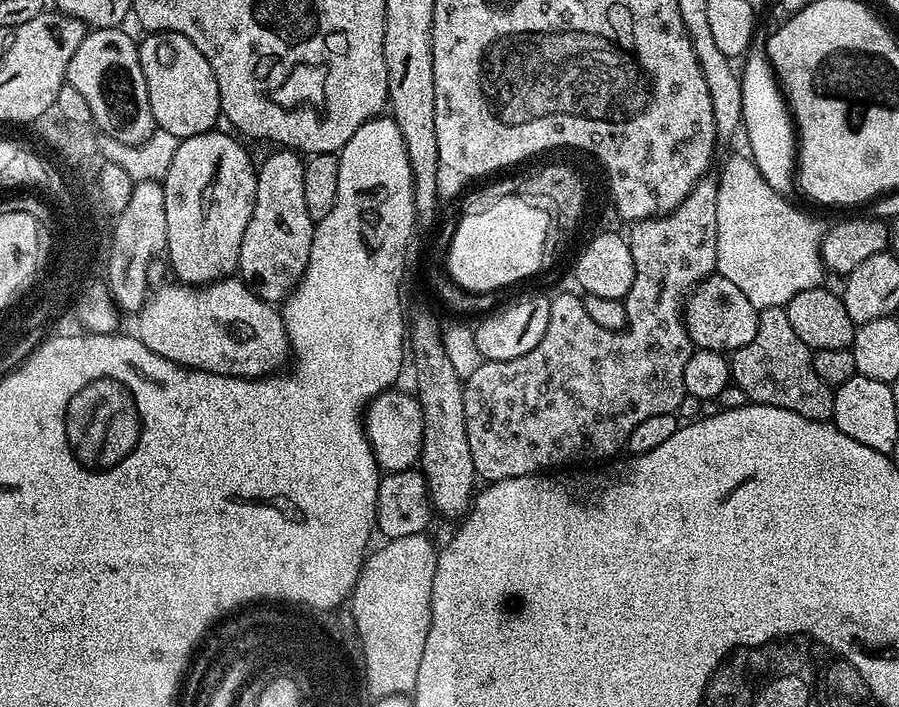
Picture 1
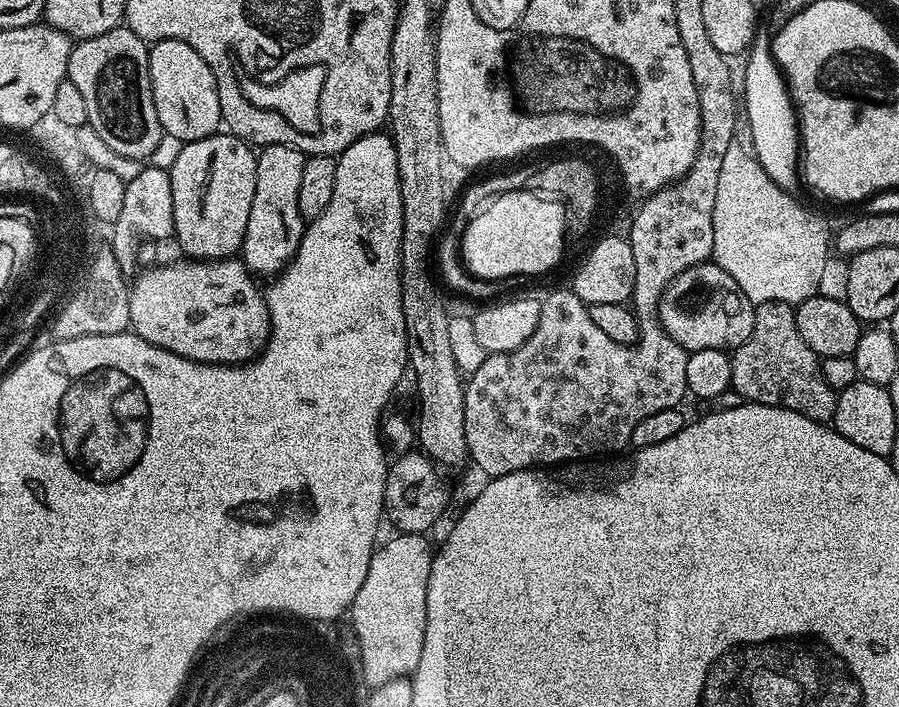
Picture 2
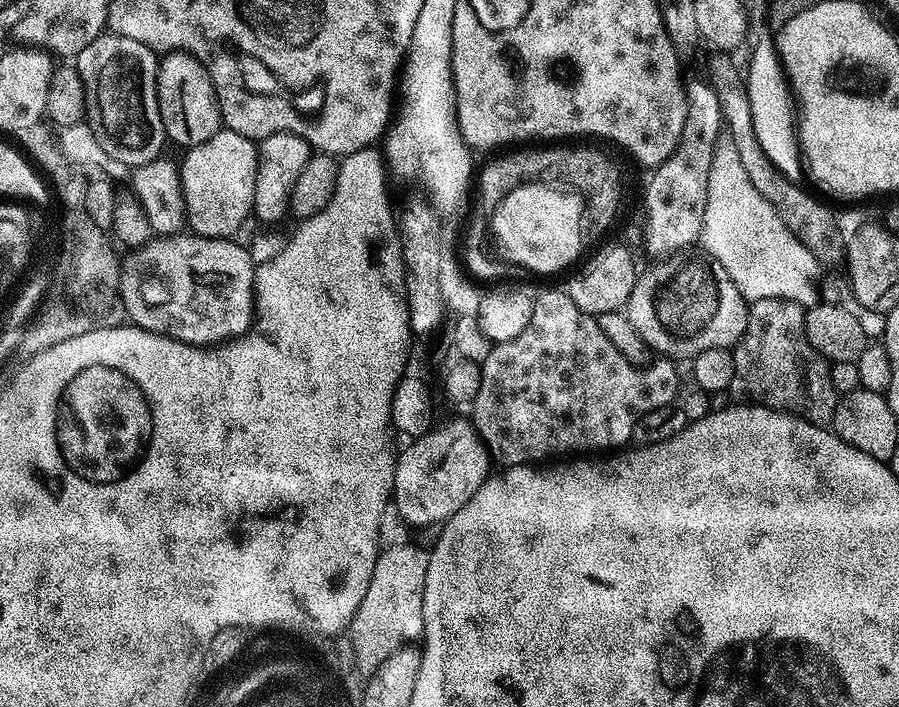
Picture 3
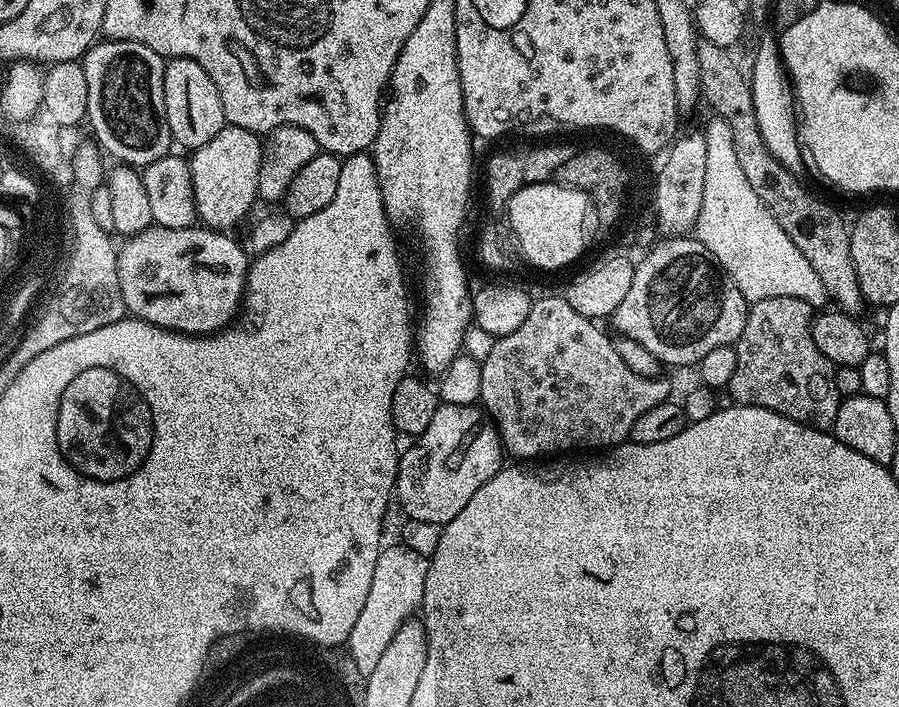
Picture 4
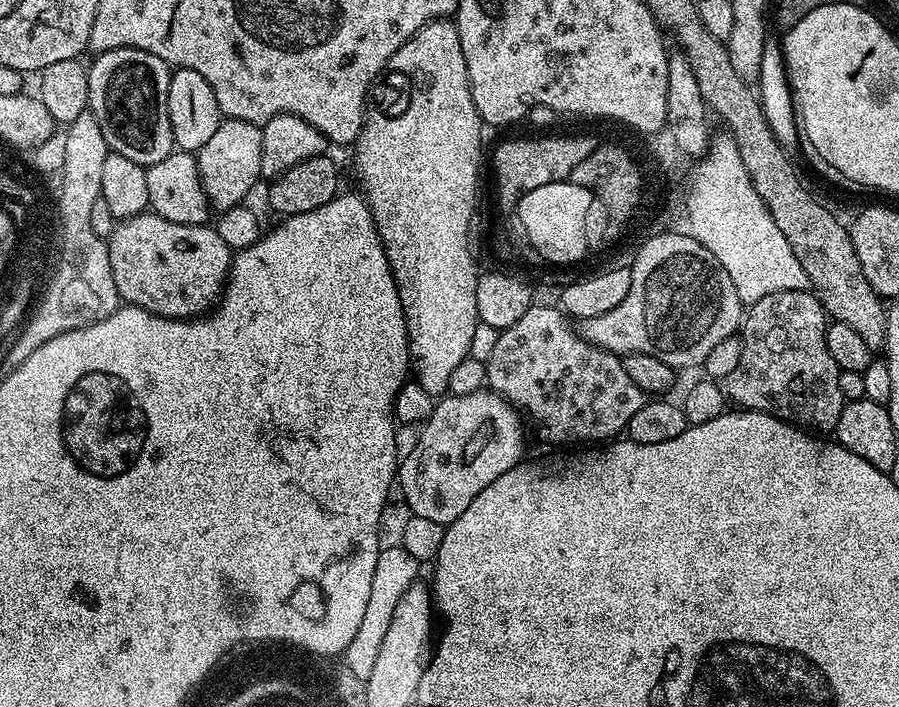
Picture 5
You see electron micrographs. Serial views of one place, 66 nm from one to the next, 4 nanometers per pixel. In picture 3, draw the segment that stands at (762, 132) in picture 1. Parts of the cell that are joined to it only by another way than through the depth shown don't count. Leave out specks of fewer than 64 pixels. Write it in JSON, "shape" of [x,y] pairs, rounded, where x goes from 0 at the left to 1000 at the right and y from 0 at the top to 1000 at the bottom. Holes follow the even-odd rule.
{"shape":[[[850,48],[841,62],[841,69],[836,74],[836,86],[830,96],[830,123],[834,139],[834,156],[839,167],[839,184],[843,190],[843,201],[848,212],[861,229],[861,235],[879,257],[885,260],[888,249],[888,232],[885,232],[885,212],[883,212],[883,175],[879,175],[879,153],[877,153],[877,136],[868,110],[868,102],[863,96],[863,82],[861,82],[861,54],[858,48]]]}

